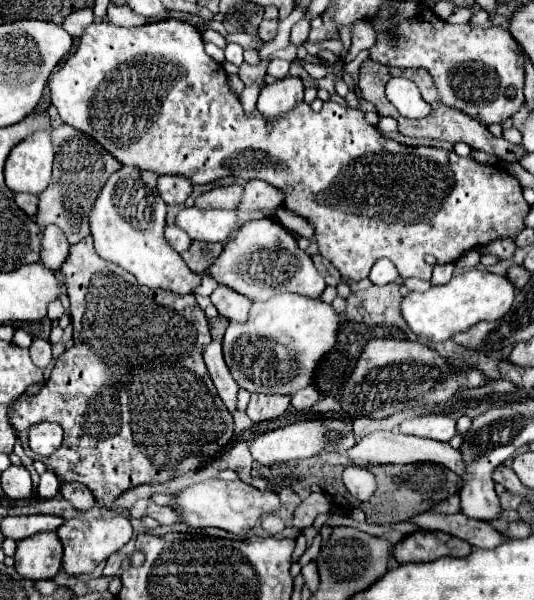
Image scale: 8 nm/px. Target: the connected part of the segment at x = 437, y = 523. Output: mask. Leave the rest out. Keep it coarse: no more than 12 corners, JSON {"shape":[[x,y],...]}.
{"shape":[[421,512],[409,520],[475,548],[495,548],[507,538],[465,514]]}

